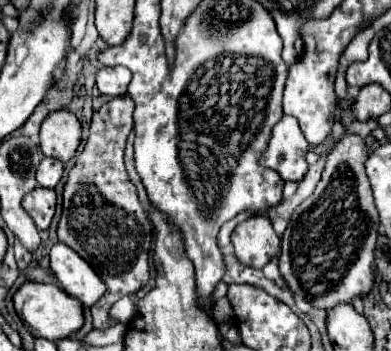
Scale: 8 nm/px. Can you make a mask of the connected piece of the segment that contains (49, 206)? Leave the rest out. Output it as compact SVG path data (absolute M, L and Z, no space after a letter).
M34 188L32 192L28 192L22 200L24 210L30 214L30 218L34 220L34 224L38 226L38 230L46 230L50 226L50 220L54 216L54 208L56 208L56 192L48 190L48 188Z

